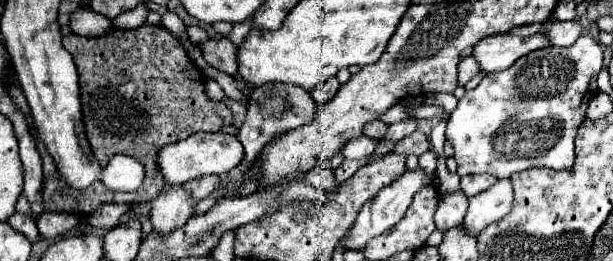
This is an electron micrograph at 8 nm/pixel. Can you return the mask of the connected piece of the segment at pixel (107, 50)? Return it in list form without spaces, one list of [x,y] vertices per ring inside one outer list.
[[[142,25],[136,29],[110,27],[100,37],[80,37],[70,33],[62,37],[62,45],[68,53],[72,53],[72,59],[76,63],[84,129],[86,129],[86,137],[92,147],[92,153],[98,159],[100,167],[106,167],[114,155],[128,155],[144,165],[146,177],[144,177],[144,183],[132,193],[112,191],[102,181],[92,183],[92,187],[86,187],[84,191],[68,191],[68,187],[64,187],[64,183],[56,179],[56,167],[52,167],[52,157],[48,157],[48,153],[44,151],[44,143],[36,139],[40,157],[44,163],[44,211],[66,211],[76,215],[90,215],[102,203],[134,205],[134,203],[152,201],[164,189],[164,181],[156,165],[156,153],[160,147],[182,141],[198,131],[218,131],[224,125],[232,125],[232,111],[224,105],[224,101],[214,103],[208,99],[208,95],[204,93],[204,79],[200,75],[196,79],[196,65],[190,61],[186,49],[178,43],[178,39],[166,29],[160,29],[154,25]]]

